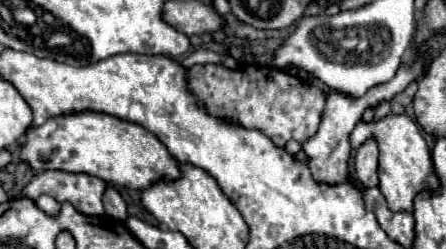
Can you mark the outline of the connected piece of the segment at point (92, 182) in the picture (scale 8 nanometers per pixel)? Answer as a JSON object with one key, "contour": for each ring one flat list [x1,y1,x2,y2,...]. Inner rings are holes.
{"contour":[[48,170,36,174,32,182,18,194,18,198,36,200,42,194,56,198,58,202,72,202,72,206,86,216,104,215,102,194,106,182,88,174,70,174,60,170]]}

